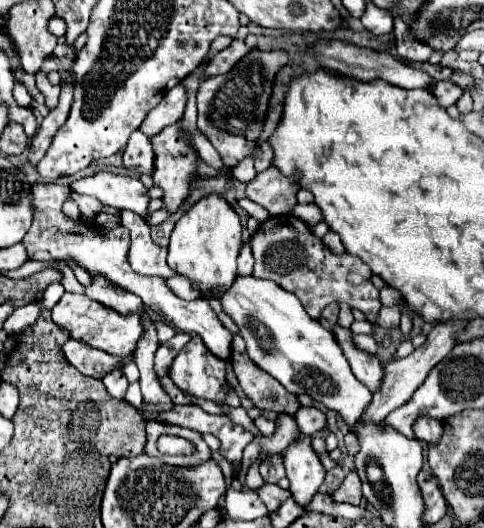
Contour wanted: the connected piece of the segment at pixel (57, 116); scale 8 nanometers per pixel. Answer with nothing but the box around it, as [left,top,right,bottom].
[28,84,74,166]

